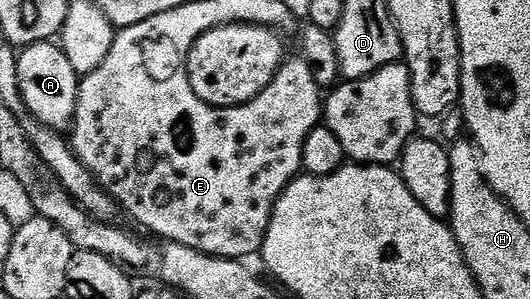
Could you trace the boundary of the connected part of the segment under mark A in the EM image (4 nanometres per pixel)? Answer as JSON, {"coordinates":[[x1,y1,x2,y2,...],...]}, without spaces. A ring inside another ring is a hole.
{"coordinates":[[54,41,28,46,18,55,20,96,26,113,31,113,36,123,46,127,63,126,75,117,75,105,79,95,80,75]]}

